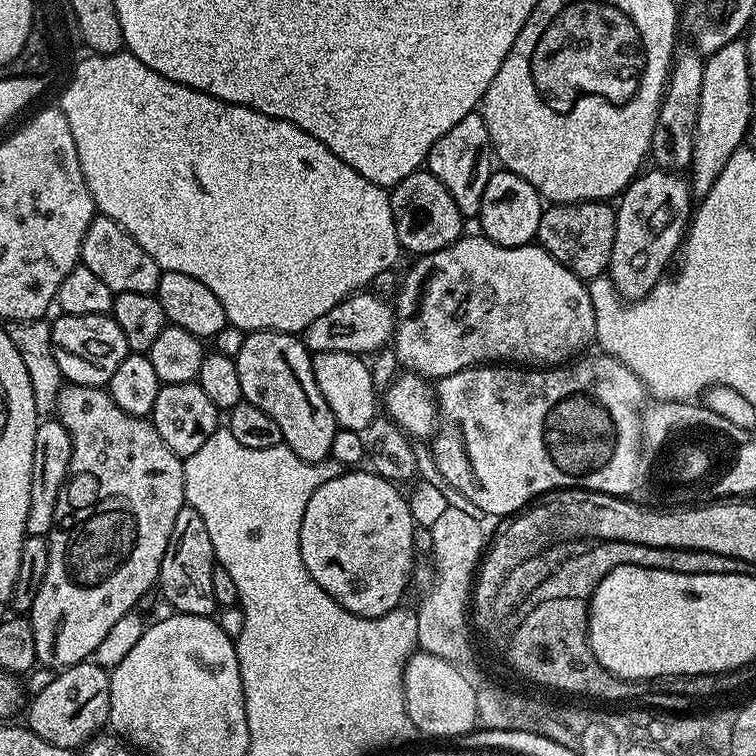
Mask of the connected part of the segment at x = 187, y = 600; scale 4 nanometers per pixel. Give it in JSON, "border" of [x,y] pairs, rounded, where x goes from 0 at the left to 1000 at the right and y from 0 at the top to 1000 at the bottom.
{"border":[[[247,669],[235,675],[235,685],[230,685],[230,701],[225,701],[220,733],[214,733],[209,769],[209,783],[217,787],[218,796],[228,803],[224,806],[246,815],[280,815],[288,804],[280,774],[286,750],[283,717],[278,717],[278,706],[272,701],[272,690],[267,690],[267,680]]]}

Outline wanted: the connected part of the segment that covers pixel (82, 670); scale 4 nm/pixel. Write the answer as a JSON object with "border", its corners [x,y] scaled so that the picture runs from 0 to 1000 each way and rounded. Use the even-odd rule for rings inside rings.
{"border":[[[126,876],[99,878],[75,888],[74,894],[48,922],[37,937],[34,962],[50,976],[78,989],[104,991],[143,958],[146,939],[144,885]]]}

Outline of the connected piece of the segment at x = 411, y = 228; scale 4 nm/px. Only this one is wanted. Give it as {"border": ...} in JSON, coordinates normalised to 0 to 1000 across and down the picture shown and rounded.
{"border":[[[557,225],[532,235],[532,241],[526,241],[522,249],[517,250],[516,258],[521,304],[536,335],[578,333],[607,317],[615,306],[616,288],[608,282],[606,272],[601,272],[595,251],[590,251],[590,246],[585,246],[585,241],[579,241],[579,235],[574,235],[569,226]]]}

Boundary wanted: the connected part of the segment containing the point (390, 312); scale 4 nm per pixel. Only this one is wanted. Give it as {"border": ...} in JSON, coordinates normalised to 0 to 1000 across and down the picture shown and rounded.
{"border":[[[478,384],[459,392],[442,410],[431,410],[426,421],[415,421],[410,431],[402,435],[399,448],[409,466],[470,466],[488,468],[497,466],[508,454],[520,448],[524,438],[524,414],[520,403],[508,397],[501,397],[492,384]]]}

